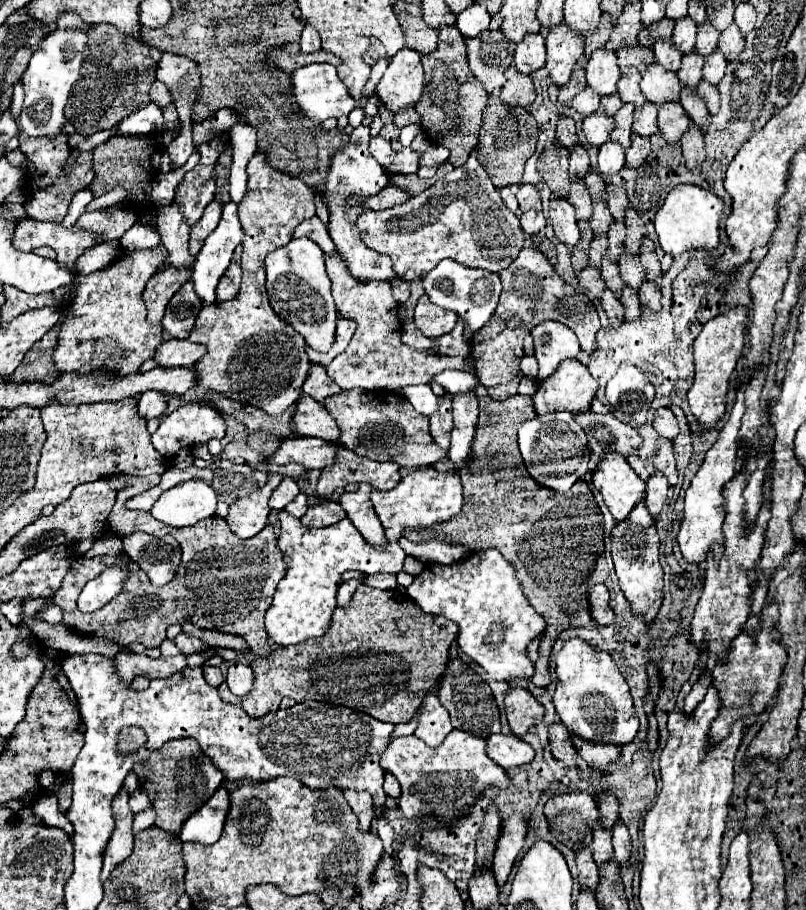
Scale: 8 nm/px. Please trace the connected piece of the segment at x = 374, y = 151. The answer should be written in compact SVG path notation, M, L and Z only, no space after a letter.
M381 135L371 137L369 151L376 161L385 169L385 173L411 174L419 169L419 157L411 147L405 147L401 151L393 151L391 143L383 139Z

